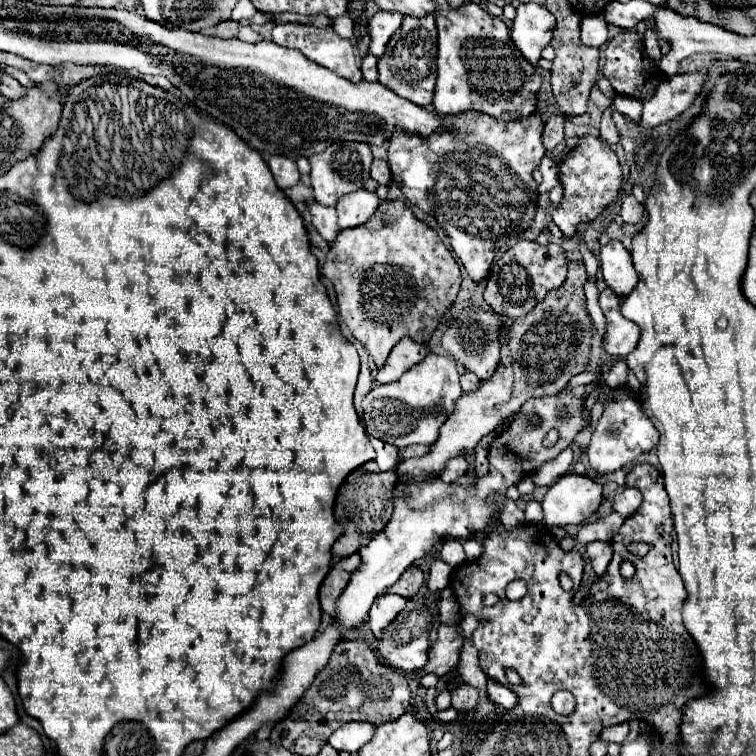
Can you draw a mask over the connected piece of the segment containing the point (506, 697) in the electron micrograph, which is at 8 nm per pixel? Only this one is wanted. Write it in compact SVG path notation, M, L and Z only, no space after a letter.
M492 679L488 681L488 695L490 695L492 701L496 701L496 703L498 703L500 707L504 707L504 709L512 709L512 707L518 705L516 693L510 691L508 687L504 687L504 685L492 681Z

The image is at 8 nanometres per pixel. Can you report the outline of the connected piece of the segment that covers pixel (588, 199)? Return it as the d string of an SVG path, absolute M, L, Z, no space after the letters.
M596 137L582 139L578 147L574 147L560 165L560 185L564 187L564 199L552 211L552 221L562 229L564 237L572 237L578 223L582 221L588 223L596 219L596 215L600 215L602 209L616 199L620 181L622 181L622 167L614 151L602 139Z

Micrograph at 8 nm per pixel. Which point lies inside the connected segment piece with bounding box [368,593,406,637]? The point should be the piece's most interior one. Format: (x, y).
(386, 607)

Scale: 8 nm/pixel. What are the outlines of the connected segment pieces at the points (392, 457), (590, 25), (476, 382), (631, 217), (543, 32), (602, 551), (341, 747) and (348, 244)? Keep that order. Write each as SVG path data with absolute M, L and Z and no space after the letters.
M370 439L374 451L376 451L376 463L382 471L394 471L396 469L396 461L398 461L398 449L394 445L382 443L378 439Z
M588 15L582 19L580 41L588 47L602 47L608 41L608 23L602 15Z
M468 371L460 377L460 383L462 383L462 391L464 391L464 393L476 391L476 389L480 387L480 379L476 379L476 375L472 375L472 373L468 373Z
M626 195L624 203L622 203L622 211L620 211L622 219L626 223L638 223L642 219L642 213L644 213L644 207L636 201L636 197L634 195Z
M526 3L518 7L518 15L514 19L514 27L510 29L510 37L530 65L538 65L542 49L552 39L554 25L554 15L542 5Z
M592 541L592 543L588 543L586 553L588 553L590 561L592 561L592 569L596 571L596 575L602 575L602 573L606 571L608 563L610 563L614 551L612 551L612 545L610 545L610 543Z
M352 721L352 723L344 723L338 731L334 731L328 743L336 751L356 753L364 743L368 743L368 739L372 739L372 735L374 735L374 725L364 721Z
M382 201L364 225L342 229L336 237L336 245L330 247L322 275L332 281L338 297L338 311L352 335L370 351L376 365L382 367L390 349L402 339L410 337L420 343L428 341L438 327L446 307L456 299L462 283L460 267L442 239L426 223L418 221L404 201Z

